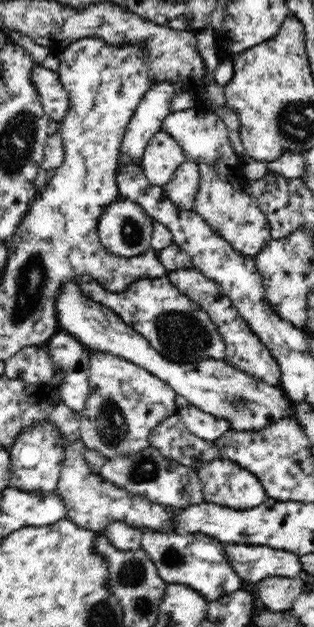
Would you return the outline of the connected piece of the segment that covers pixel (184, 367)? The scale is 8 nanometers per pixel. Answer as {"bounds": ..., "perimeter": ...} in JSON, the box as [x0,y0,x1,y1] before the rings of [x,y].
{"bounds":[55,279,294,432],"perimeter":[[[76,279],[66,282],[58,290],[55,309],[60,330],[71,334],[90,352],[94,350],[107,352],[137,364],[164,381],[166,385],[170,385],[170,389],[178,396],[184,396],[190,404],[202,412],[212,414],[216,418],[225,418],[229,422],[230,430],[244,432],[262,430],[268,424],[276,424],[278,420],[294,417],[294,402],[279,386],[264,384],[262,380],[238,370],[226,360],[206,358],[188,364],[178,364],[168,360],[154,350],[144,336],[138,334],[115,312],[84,296]]]}

